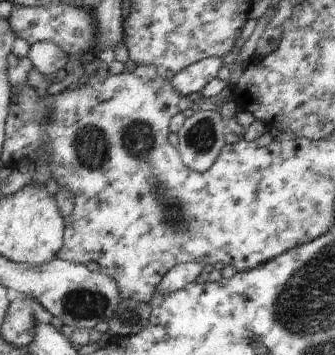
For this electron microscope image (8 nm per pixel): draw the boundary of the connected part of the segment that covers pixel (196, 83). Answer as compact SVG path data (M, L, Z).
M208 58L183 70L173 82L181 95L191 96L193 93L201 93L209 82L221 74L223 66L225 66L223 58Z

